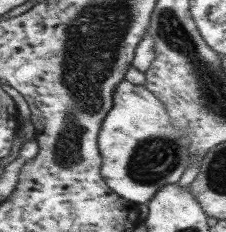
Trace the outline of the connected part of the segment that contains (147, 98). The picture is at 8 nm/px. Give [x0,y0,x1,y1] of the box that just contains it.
[98,80,191,205]

